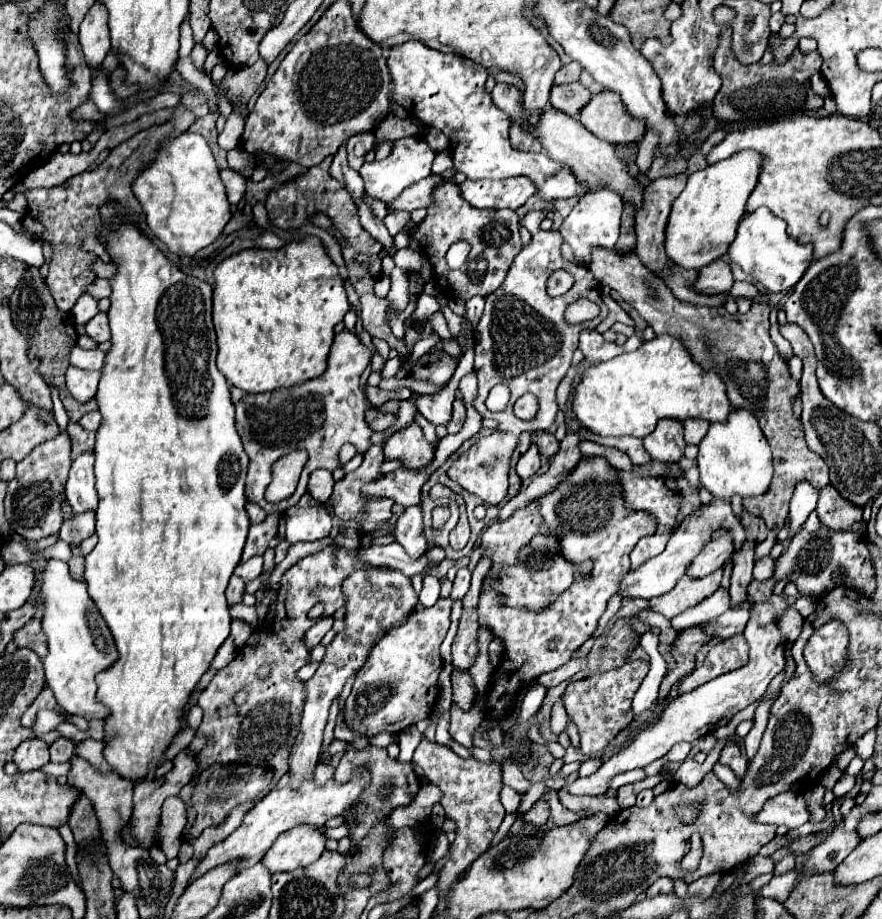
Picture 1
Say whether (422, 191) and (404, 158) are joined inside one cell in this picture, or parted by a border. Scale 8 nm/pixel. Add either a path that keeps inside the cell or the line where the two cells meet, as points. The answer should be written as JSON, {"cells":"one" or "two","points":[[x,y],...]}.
{"cells":"two","points":[[387,203],[398,198],[402,191],[405,191],[409,186],[420,182],[423,178],[428,178],[432,174]]}

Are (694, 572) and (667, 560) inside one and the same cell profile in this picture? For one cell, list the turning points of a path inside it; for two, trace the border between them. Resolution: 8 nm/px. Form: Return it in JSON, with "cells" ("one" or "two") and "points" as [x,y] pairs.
{"cells":"two","points":[[686,573],[690,563],[701,553],[701,550],[711,539]]}

